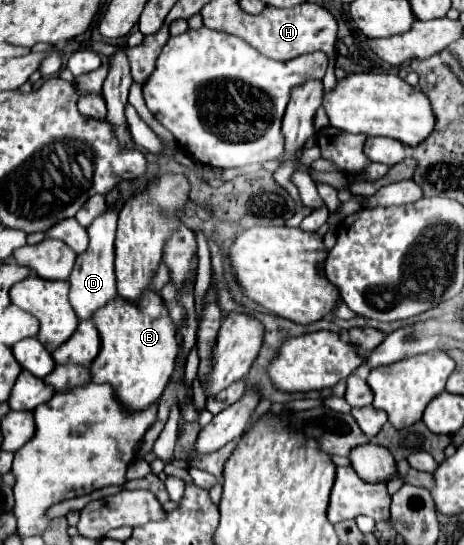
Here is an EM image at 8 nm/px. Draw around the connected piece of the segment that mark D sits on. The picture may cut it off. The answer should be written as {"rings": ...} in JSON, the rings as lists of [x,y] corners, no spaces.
{"rings":[[[108,207],[88,225],[88,249],[76,257],[76,265],[70,273],[70,303],[78,319],[92,319],[92,313],[104,307],[110,299],[116,297],[116,275],[114,275],[114,233],[116,233],[118,211]]]}

